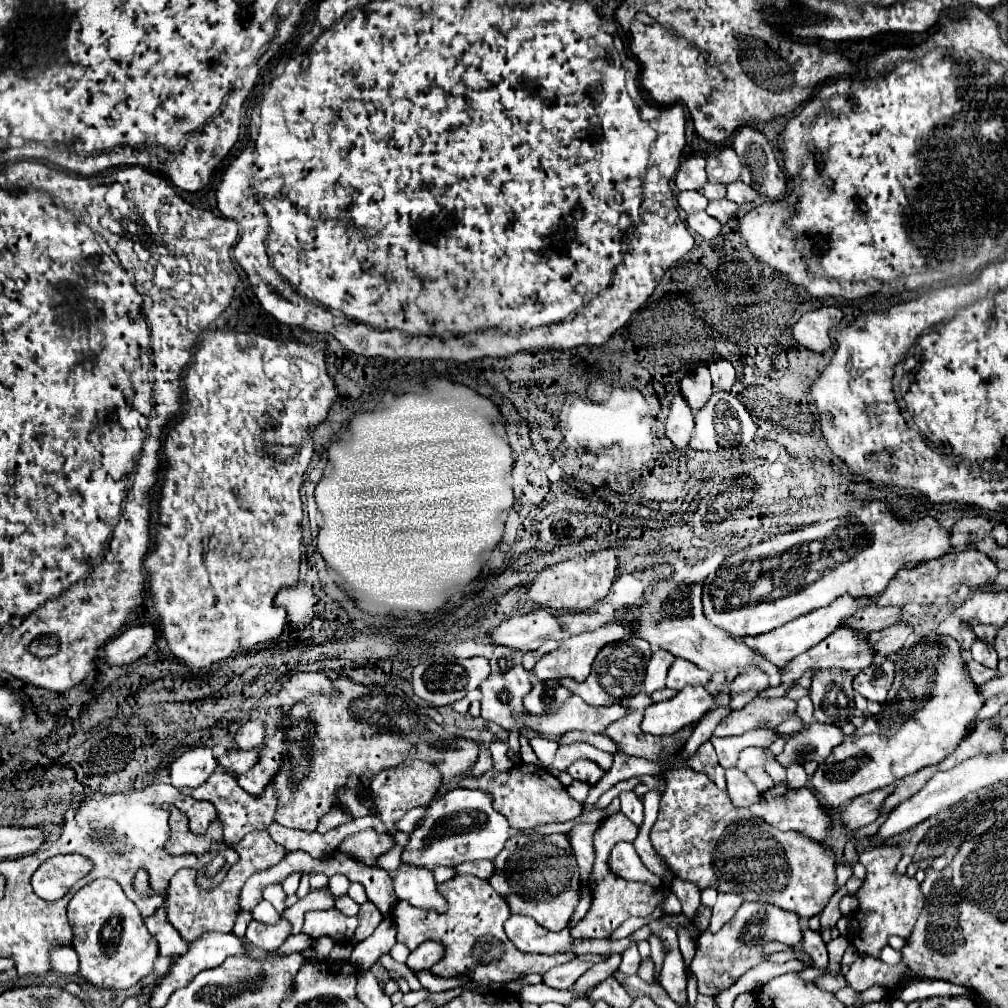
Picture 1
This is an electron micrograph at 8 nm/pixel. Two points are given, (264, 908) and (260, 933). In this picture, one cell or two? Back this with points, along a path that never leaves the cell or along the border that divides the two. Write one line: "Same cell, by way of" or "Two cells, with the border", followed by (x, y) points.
Two cells, with the border (254, 919), (263, 923), (270, 923), (271, 925), (274, 925), (279, 922), (280, 918)

